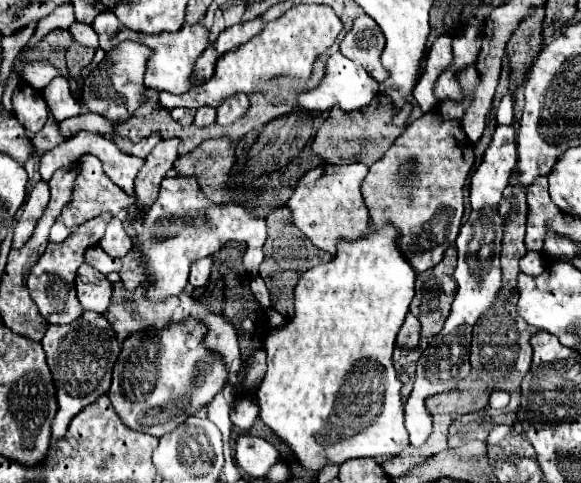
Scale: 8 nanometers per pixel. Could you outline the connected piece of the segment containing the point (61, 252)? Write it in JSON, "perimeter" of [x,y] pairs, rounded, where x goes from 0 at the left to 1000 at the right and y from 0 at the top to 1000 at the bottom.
{"perimeter":[[[179,441],[172,449],[162,449],[158,458],[148,458],[138,470],[127,470],[124,482],[117,487],[114,499],[107,503],[86,503],[76,520],[76,528],[65,536],[65,545],[55,553],[52,569],[48,569],[48,598],[52,598],[52,615],[55,623],[65,631],[69,652],[83,665],[83,669],[100,669],[100,673],[114,673],[131,665],[131,656],[141,652],[138,627],[131,623],[131,598],[127,598],[127,573],[131,573],[131,557],[138,545],[145,545],[141,528],[148,507],[169,507],[172,491],[179,487],[179,474],[186,466],[186,458],[193,453],[193,445]]]}

